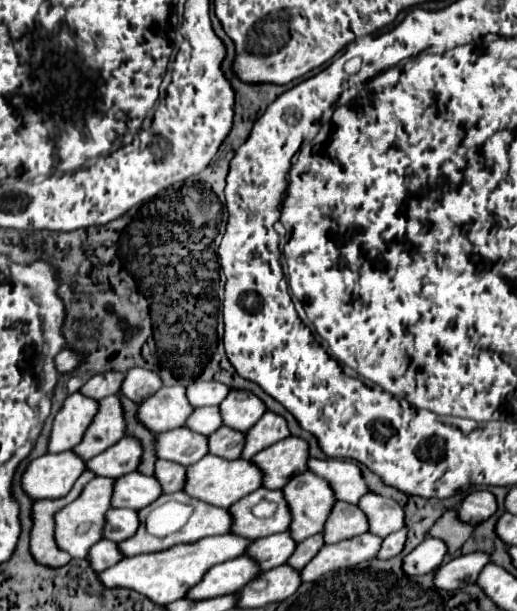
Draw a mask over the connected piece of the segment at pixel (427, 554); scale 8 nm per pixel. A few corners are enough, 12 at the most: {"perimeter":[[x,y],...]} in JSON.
{"perimeter":[[426,537],[402,559],[406,575],[432,573],[446,555],[446,543]]}

